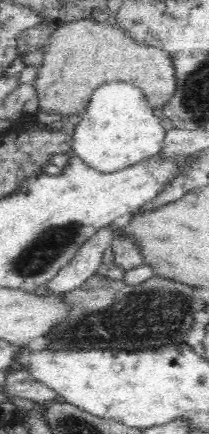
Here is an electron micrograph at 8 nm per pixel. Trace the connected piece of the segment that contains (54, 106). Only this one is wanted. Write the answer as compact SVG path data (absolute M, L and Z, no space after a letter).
M84 18L59 26L47 46L46 56L33 81L39 112L51 119L86 112L90 96L106 82L130 82L138 86L153 109L163 108L177 87L175 66L162 49L141 45L118 25Z

